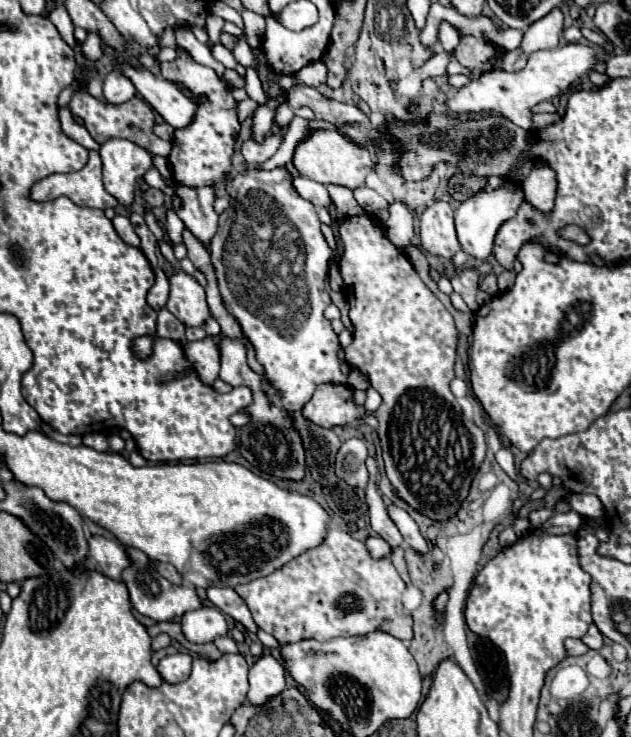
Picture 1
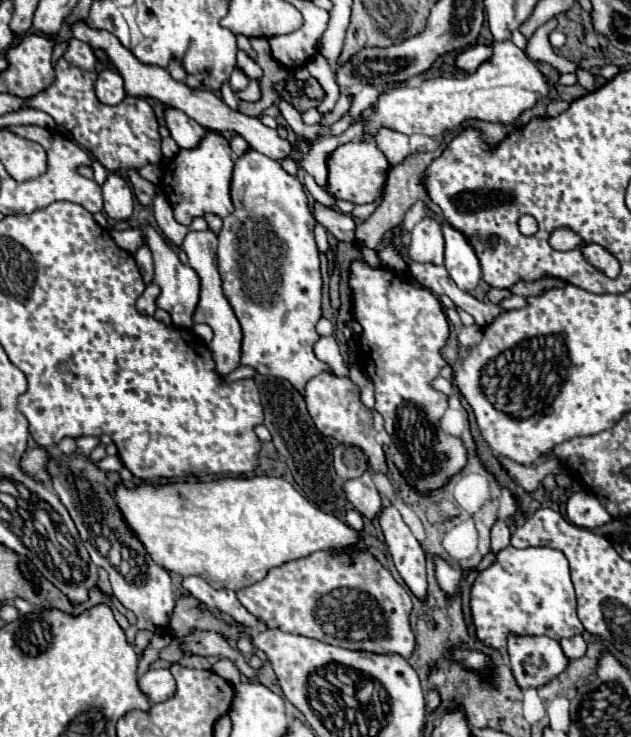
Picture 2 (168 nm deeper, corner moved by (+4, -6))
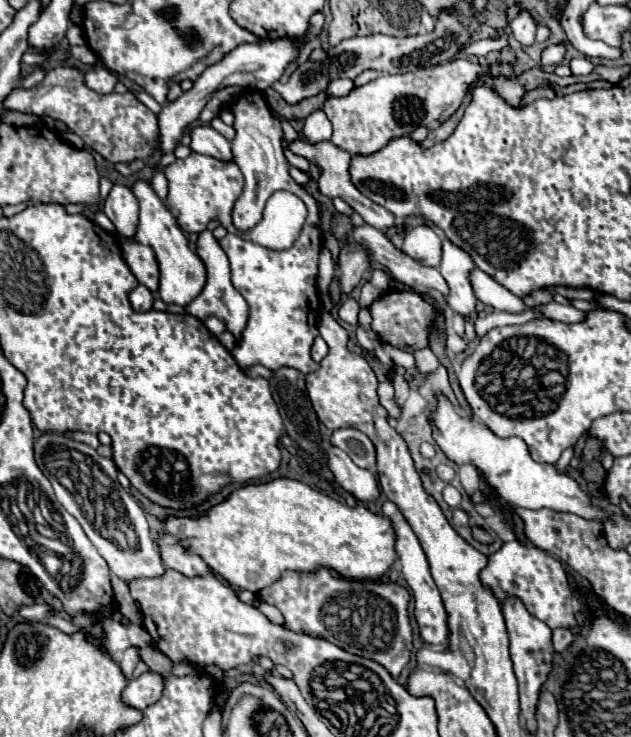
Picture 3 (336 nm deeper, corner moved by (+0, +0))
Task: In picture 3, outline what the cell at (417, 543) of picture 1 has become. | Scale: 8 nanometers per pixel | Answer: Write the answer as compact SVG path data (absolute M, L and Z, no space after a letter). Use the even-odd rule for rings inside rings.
M385 502L383 504L383 514L391 520L393 528L395 528L395 550L397 550L397 556L401 560L401 572L407 580L407 586L411 588L413 592L413 598L415 598L415 618L417 618L417 624L419 624L419 630L421 630L421 638L427 642L427 644L443 644L447 640L447 614L445 614L445 608L443 608L443 602L441 602L441 596L439 596L439 590L431 578L431 572L429 572L429 562L425 558L425 552L415 536L415 532L411 530L411 526L407 524L407 520L403 518L403 514L399 512L399 508L393 504L393 502Z

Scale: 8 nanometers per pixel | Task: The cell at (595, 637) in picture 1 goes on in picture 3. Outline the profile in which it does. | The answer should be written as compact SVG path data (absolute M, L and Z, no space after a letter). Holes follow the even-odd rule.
M557 628L557 630L553 630L553 648L555 648L555 652L563 652L563 650L567 650L567 648L571 646L571 642L573 642L573 634L571 634L571 630L565 630L565 628Z

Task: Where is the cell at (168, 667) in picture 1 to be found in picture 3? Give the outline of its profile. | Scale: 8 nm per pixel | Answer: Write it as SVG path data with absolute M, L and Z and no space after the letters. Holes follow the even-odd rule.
M149 670L127 684L127 688L123 690L123 702L133 708L145 710L147 706L155 704L163 696L163 684L165 684L165 678Z

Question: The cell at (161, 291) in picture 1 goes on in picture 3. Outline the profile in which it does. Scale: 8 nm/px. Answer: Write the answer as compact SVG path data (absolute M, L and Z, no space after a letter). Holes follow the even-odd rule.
M139 284L131 294L129 294L129 302L133 306L133 310L137 312L147 312L153 308L153 292L149 288L143 288L143 284Z

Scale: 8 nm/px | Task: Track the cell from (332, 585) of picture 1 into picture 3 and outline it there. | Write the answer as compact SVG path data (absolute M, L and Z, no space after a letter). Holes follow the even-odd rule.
M319 568L315 572L283 572L279 580L269 584L267 588L257 592L259 600L277 606L285 618L285 626L293 632L305 632L311 636L325 638L335 646L371 658L383 664L391 676L399 676L403 668L409 664L411 650L413 650L413 630L409 624L409 590L399 586L397 582L371 582L371 580L351 580L343 576L335 576L327 568Z

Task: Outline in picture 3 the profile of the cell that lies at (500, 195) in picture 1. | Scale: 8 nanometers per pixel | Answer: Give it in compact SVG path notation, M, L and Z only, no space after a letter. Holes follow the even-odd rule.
M437 228L435 230L443 240L443 260L439 266L439 272L447 280L451 292L447 296L447 304L459 312L461 316L469 318L475 314L475 294L471 292L471 268L475 268L475 262L467 252L463 252L459 246L451 244L447 236Z

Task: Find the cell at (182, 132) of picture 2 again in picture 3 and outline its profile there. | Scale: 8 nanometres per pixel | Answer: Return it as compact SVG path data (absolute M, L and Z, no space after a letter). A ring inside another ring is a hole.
M199 124L189 130L191 136L191 150L199 154L209 154L219 160L231 160L231 142L223 138L219 132L215 132L211 126Z

